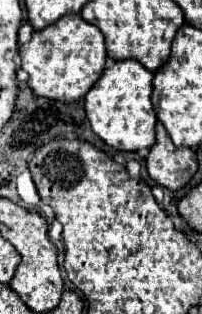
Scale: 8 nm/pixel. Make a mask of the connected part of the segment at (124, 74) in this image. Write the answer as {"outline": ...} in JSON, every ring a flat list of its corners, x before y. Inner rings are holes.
{"outline":[[122,60,114,62,112,68,106,68,102,78,94,84,94,88,86,94,86,116,90,120,92,132,98,134,108,146,122,152,138,152,142,148,150,148,156,142,156,114,152,108,152,72,146,70,140,62,136,60]]}

